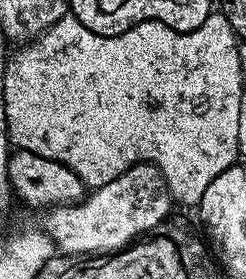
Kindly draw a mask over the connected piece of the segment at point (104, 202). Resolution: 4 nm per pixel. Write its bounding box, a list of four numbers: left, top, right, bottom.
[42,163,174,255]

